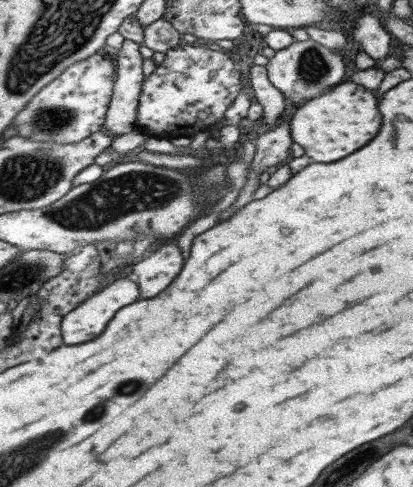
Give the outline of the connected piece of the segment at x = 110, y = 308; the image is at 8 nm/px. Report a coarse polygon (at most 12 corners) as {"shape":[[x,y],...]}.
{"shape":[[123,275],[61,320],[65,346],[93,340],[139,298]]}

